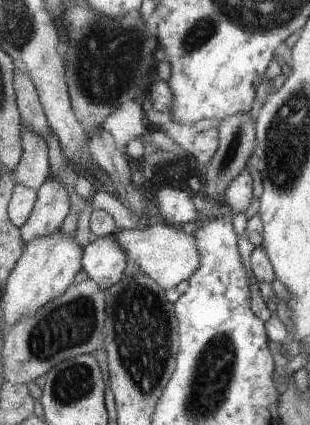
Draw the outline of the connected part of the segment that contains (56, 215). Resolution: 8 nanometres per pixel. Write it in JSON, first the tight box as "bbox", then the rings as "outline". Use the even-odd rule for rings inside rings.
{"bbox":[19,176,69,245],"outline":[[[50,176],[37,189],[33,213],[19,229],[22,241],[28,245],[36,238],[46,237],[60,229],[69,213],[68,196],[62,184]]]}

